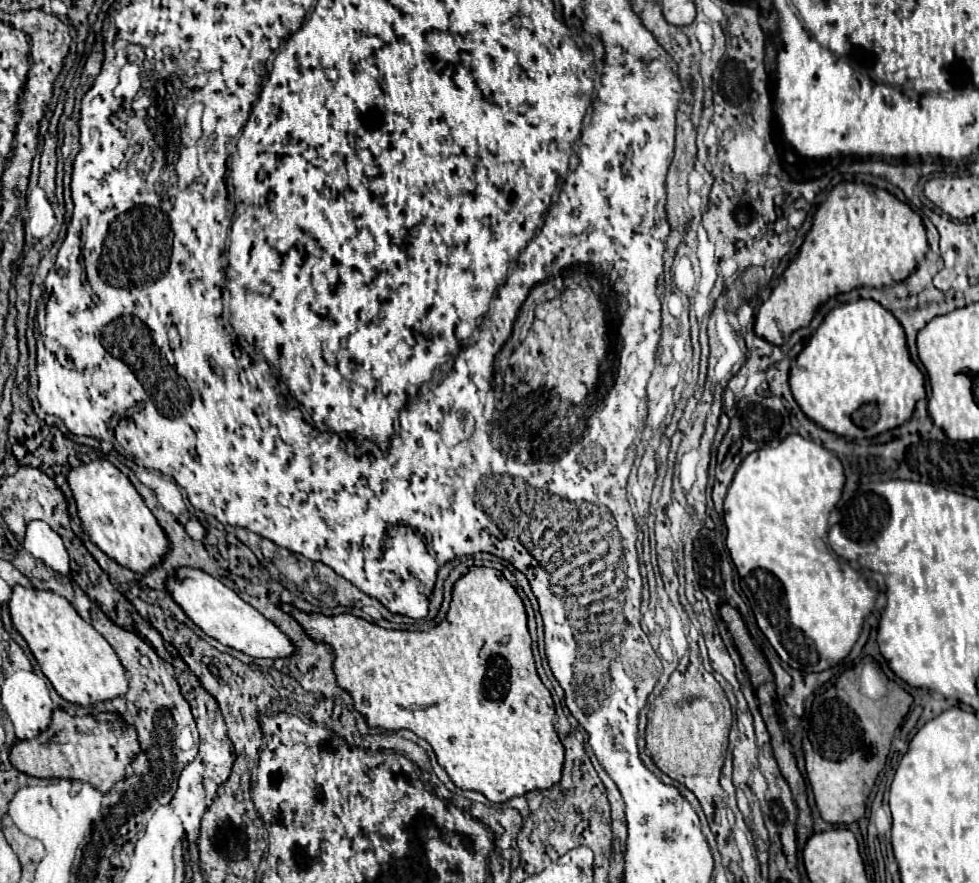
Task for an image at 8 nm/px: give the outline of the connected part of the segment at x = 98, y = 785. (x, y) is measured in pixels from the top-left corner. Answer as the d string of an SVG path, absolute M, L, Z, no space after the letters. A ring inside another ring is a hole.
M54 710L52 724L32 740L20 740L10 750L10 762L18 772L34 778L66 778L90 782L102 794L126 776L126 766L140 752L138 732L126 724L116 712L70 716L64 710Z

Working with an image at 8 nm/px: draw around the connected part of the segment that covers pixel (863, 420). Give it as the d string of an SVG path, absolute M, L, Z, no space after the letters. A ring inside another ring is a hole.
M860 298L858 302L838 306L830 310L810 342L798 354L788 378L790 390L798 406L810 420L828 432L850 440L862 440L878 436L886 430L902 426L914 412L918 400L926 396L924 376L918 366L910 360L906 348L906 336L900 322L878 302Z

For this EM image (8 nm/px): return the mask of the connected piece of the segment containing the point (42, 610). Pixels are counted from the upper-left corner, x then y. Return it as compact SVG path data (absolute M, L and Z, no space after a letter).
M14 586L8 608L14 628L24 636L40 664L40 670L64 700L88 706L122 696L128 690L126 672L116 652L88 622L78 616L66 598L52 590Z

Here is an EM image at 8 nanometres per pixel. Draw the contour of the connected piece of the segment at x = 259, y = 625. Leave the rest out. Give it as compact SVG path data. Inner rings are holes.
M178 568L178 572L170 576L166 588L172 600L188 614L188 618L206 636L216 638L220 644L240 650L252 658L286 658L292 654L294 646L288 636L214 576L196 568Z

